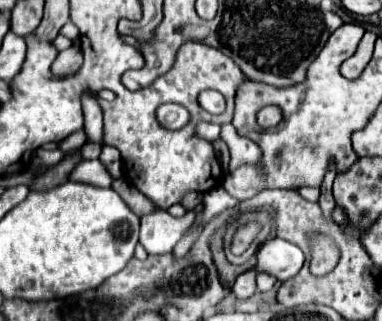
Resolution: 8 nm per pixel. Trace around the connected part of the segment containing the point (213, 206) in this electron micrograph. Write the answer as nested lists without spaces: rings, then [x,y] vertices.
[[[217,187],[209,193],[205,193],[203,203],[205,203],[205,215],[203,215],[203,225],[205,225],[213,215],[217,215],[219,211],[225,211],[229,207],[235,207],[239,201],[233,199],[223,187]]]

